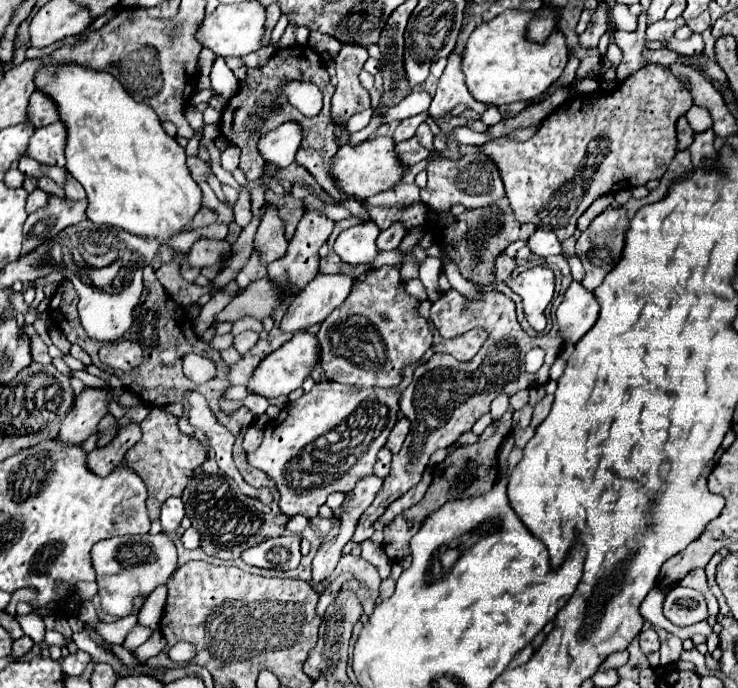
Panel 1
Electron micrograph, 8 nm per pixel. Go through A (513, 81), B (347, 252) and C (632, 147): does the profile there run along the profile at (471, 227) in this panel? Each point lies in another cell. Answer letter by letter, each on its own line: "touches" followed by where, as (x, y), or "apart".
A: apart
B: touches (376, 224)
C: touches (515, 215)

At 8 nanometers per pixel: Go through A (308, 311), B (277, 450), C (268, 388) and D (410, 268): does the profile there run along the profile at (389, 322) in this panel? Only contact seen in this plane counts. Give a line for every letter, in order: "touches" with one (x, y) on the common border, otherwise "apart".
A: touches (341, 303)
B: touches (373, 387)
C: touches (318, 347)
D: touches (401, 275)

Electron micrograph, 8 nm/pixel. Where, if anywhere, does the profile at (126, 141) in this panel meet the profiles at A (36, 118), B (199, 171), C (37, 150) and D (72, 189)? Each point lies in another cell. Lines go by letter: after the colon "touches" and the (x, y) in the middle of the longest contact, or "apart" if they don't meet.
A: touches (51, 100)
B: touches (189, 171)
C: touches (64, 137)
D: touches (79, 184)

